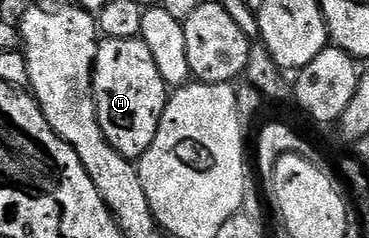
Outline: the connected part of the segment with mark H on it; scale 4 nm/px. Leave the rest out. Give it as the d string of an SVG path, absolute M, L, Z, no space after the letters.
M139 37L101 38L96 48L92 89L96 92L96 112L106 141L127 159L139 160L148 152L158 133L160 118L170 94L162 73L158 73L158 65L154 65L154 53L150 53L144 40Z

